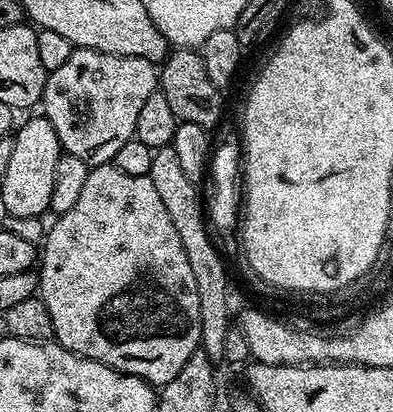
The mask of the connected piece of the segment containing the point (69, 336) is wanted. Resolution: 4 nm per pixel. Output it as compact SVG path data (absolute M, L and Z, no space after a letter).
M112 163L94 165L89 170L87 184L83 186L83 192L79 194L75 207L60 214L56 220L53 226L52 224L48 226L43 248L39 253L39 296L47 307L47 315L51 315L51 327L56 344L80 357L95 359L120 373L135 375L154 387L171 383L171 379L175 379L175 375L183 371L183 363L187 363L187 359L191 359L191 355L198 352L201 343L199 291L195 287L195 275L191 275L191 263L187 263L187 251L183 251L183 243L179 243L179 235L175 232L175 227L171 223L171 218L167 216L167 210L159 200L158 193L155 192L155 183L151 183L148 176L126 175Z

